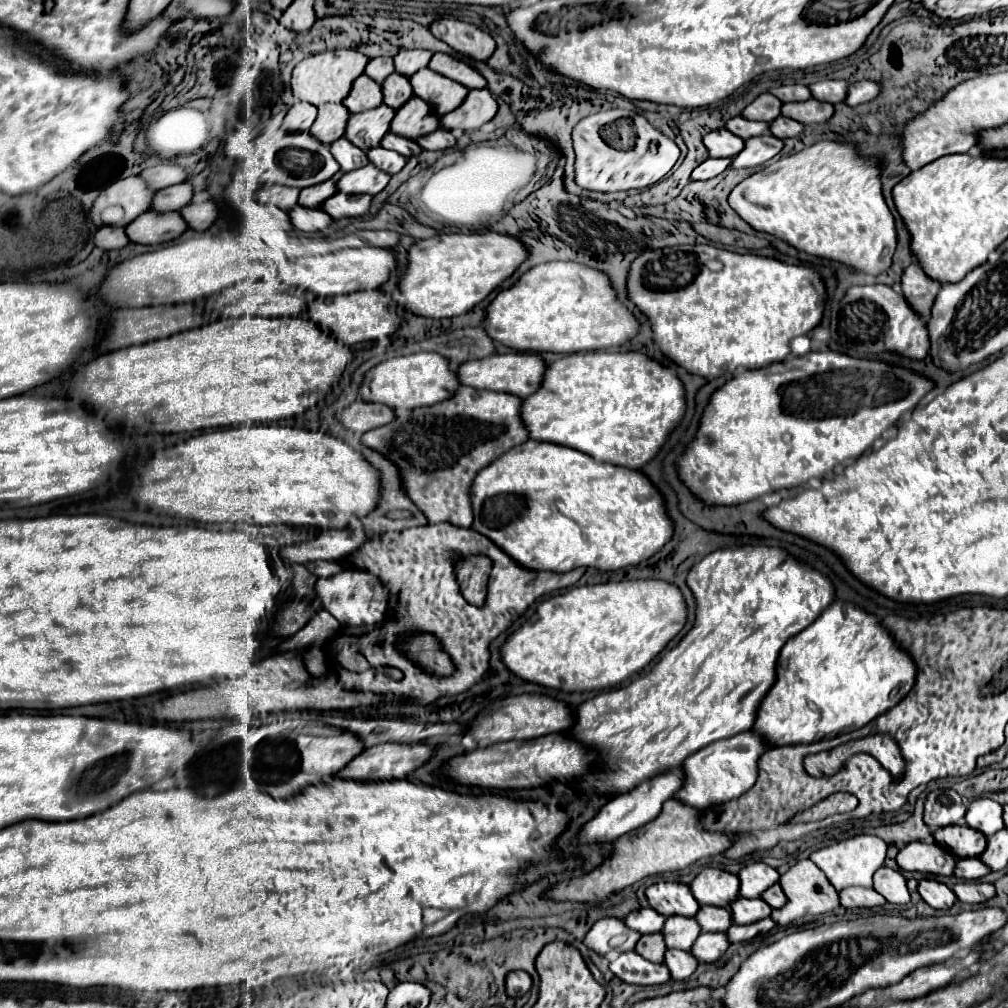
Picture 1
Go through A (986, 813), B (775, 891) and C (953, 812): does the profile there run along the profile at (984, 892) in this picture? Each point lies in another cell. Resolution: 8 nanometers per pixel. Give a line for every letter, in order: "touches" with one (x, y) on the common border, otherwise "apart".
A: apart
B: apart
C: apart

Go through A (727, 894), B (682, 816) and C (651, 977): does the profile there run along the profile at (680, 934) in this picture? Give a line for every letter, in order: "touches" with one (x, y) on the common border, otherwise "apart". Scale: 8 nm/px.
A: apart
B: apart
C: apart

